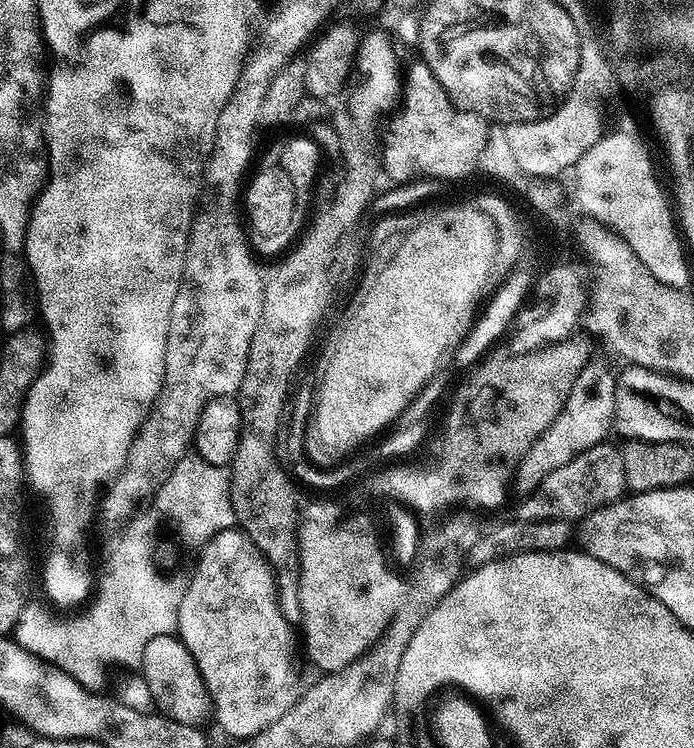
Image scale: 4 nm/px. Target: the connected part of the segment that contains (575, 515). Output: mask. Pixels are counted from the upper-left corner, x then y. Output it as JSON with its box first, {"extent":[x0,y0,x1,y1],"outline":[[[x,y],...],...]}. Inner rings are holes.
{"extent":[519,442,626,521],"outline":[[[605,442],[578,454],[566,466],[558,466],[554,474],[546,478],[532,492],[523,497],[520,504],[519,519],[522,520],[566,520],[583,521],[594,512],[607,510],[625,495],[626,474],[624,473],[624,454],[612,442]]]}

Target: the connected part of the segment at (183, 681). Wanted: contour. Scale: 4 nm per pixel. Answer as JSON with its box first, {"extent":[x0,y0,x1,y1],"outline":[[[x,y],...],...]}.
{"extent":[139,634,213,726],"outline":[[[173,634],[171,636],[163,636],[162,638],[153,638],[146,646],[146,654],[142,654],[139,671],[144,677],[146,686],[150,686],[153,705],[163,715],[170,717],[174,722],[195,724],[197,726],[207,725],[207,720],[211,721],[213,719],[212,699],[208,693],[206,682],[194,662],[190,650],[186,650],[186,646],[180,641],[179,635]]]}

